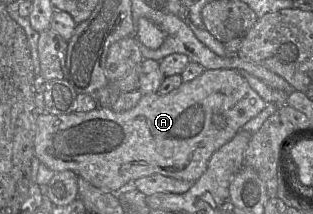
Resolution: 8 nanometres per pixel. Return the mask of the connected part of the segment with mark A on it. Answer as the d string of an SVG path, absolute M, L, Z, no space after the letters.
M208 69L166 95L157 92L143 95L136 106L125 112L98 107L86 113L42 113L36 120L34 153L36 159L52 171L72 171L95 187L115 194L120 194L135 180L153 174L195 182L206 171L213 153L233 139L266 105L238 70Z

